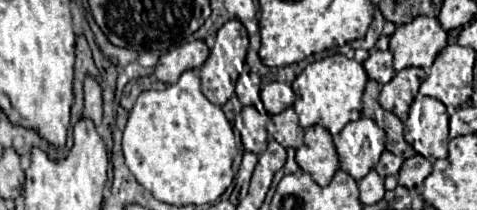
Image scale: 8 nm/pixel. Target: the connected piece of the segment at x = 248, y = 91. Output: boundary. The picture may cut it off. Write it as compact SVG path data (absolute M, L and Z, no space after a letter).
M243 72L239 75L235 85L235 95L243 106L254 106L261 115L267 115L260 99L261 78L252 72Z

